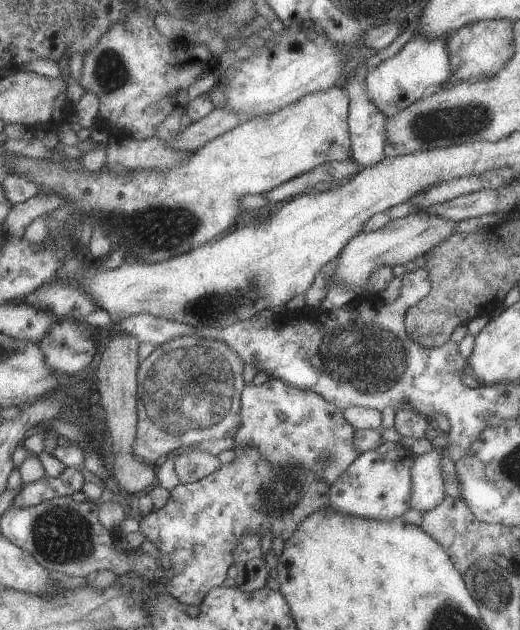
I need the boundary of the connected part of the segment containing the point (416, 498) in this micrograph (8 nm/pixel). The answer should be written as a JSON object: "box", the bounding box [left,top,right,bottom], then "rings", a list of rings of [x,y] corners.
{"box":[411,449,446,514],"rings":[[[438,449],[416,456],[411,469],[411,509],[424,514],[446,499],[441,466],[443,456],[444,451]]]}

